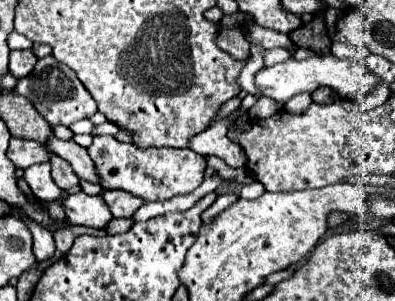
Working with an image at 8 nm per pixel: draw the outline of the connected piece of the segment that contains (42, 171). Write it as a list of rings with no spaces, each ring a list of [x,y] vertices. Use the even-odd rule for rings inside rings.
[[[50,163],[44,165],[30,165],[24,171],[24,179],[32,189],[32,195],[42,201],[42,203],[52,203],[58,199],[58,195],[62,193],[62,189],[58,189],[58,185],[54,185],[52,177],[50,177]]]

